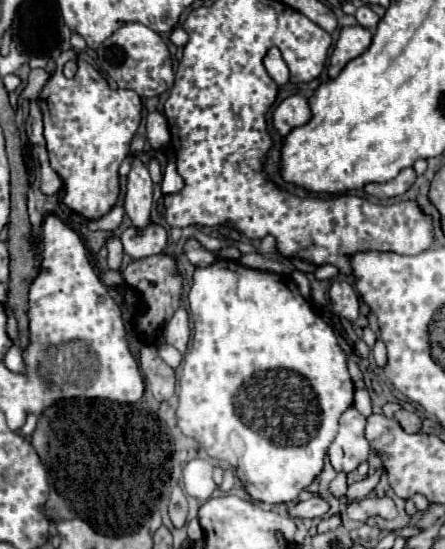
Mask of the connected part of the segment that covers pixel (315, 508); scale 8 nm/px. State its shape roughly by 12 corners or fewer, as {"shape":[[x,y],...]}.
{"shape":[[322,497],[296,503],[290,515],[302,519],[324,517],[330,503]]}

